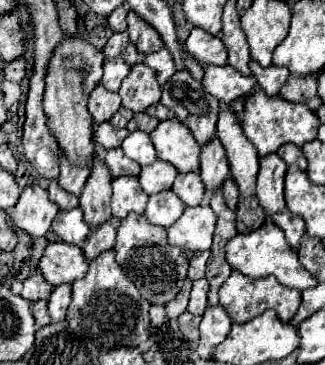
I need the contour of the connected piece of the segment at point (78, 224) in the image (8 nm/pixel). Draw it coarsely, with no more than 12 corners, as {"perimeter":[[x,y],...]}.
{"perimeter":[[60,210],[52,230],[62,242],[80,246],[90,228],[80,212]]}

